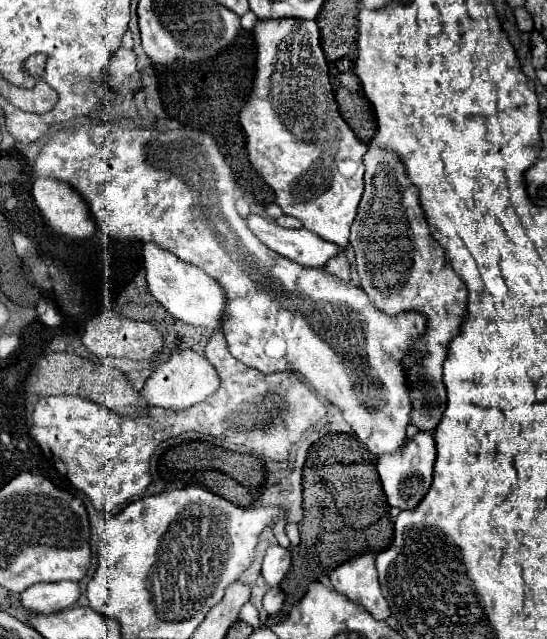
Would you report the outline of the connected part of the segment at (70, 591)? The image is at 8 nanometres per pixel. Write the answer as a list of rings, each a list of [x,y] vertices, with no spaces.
[[[55,582],[55,584],[33,584],[21,592],[21,606],[27,612],[51,614],[73,606],[79,598],[77,582]]]

